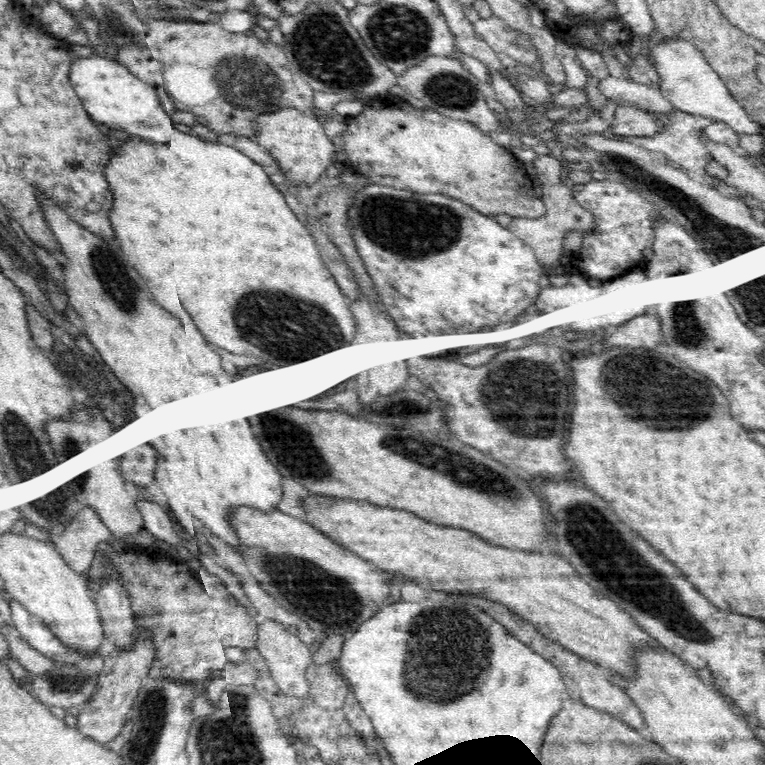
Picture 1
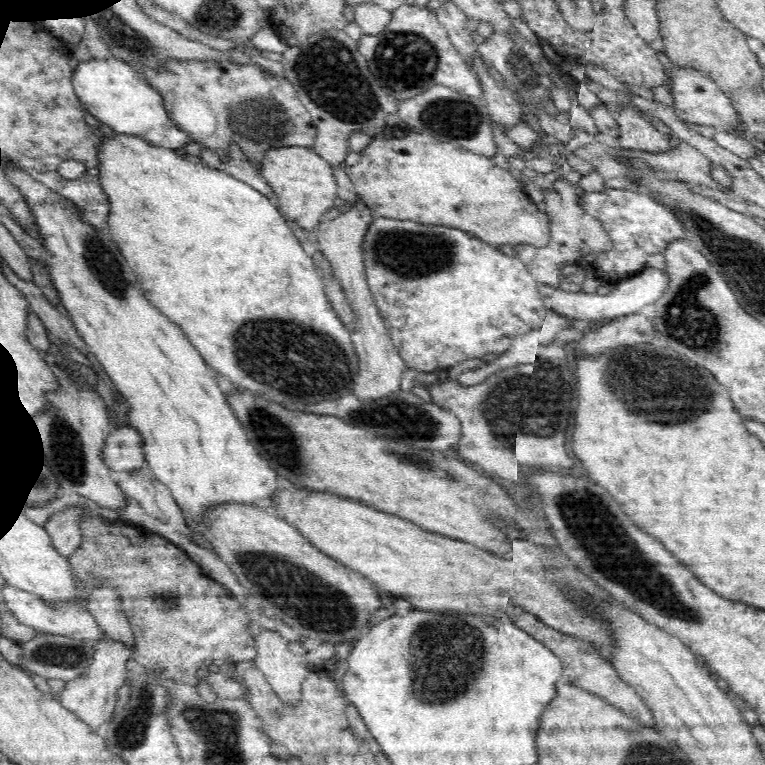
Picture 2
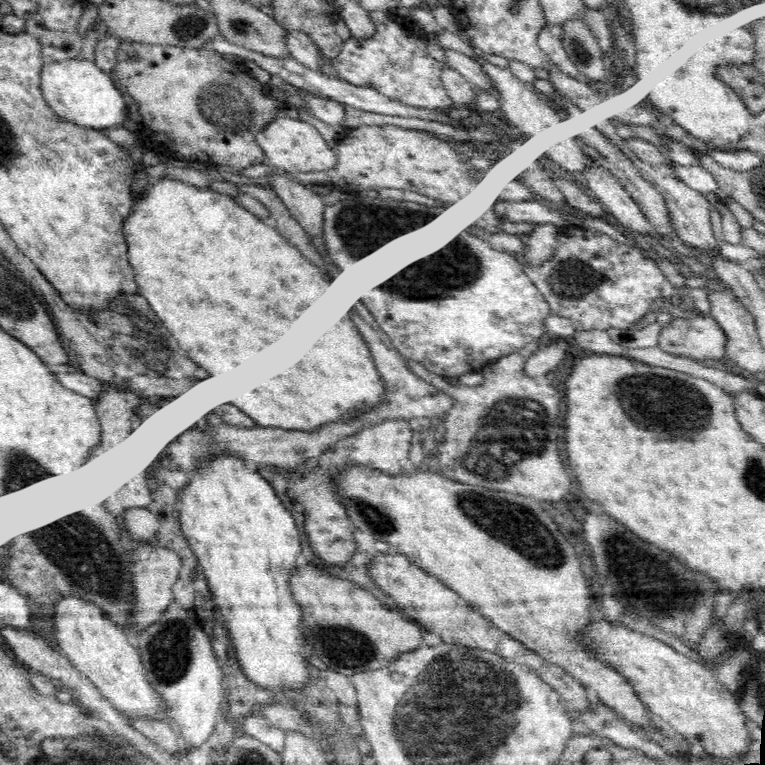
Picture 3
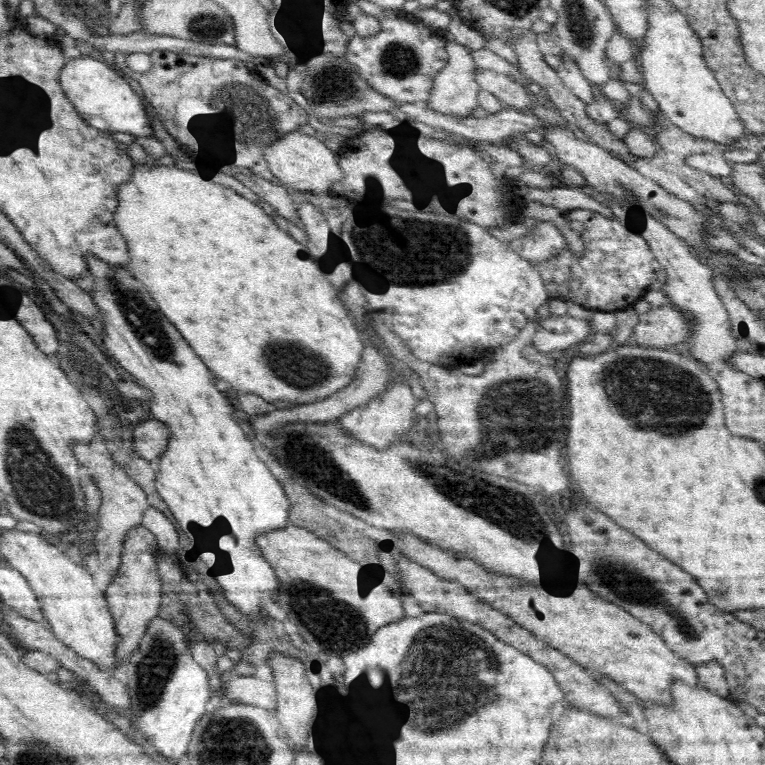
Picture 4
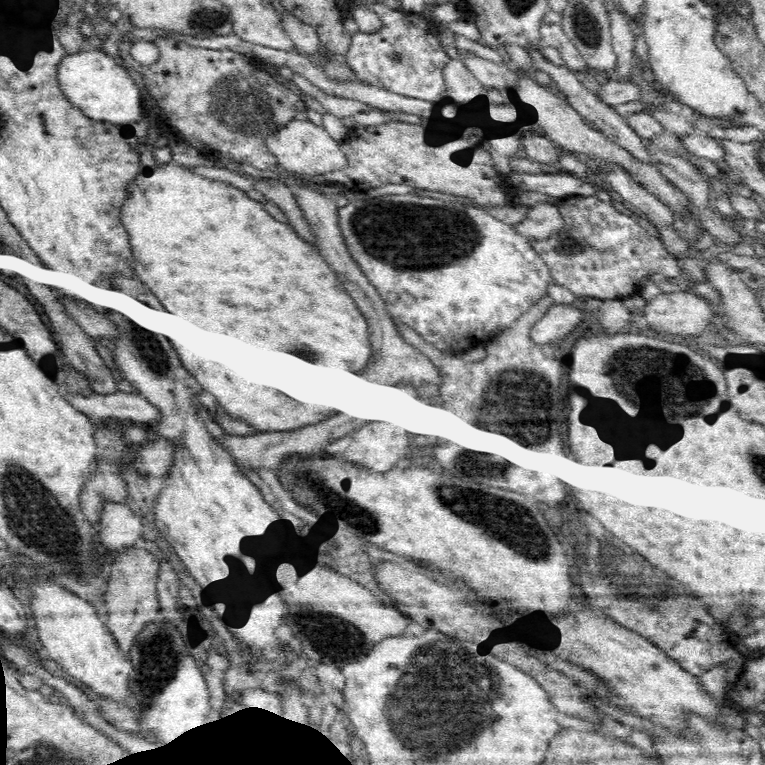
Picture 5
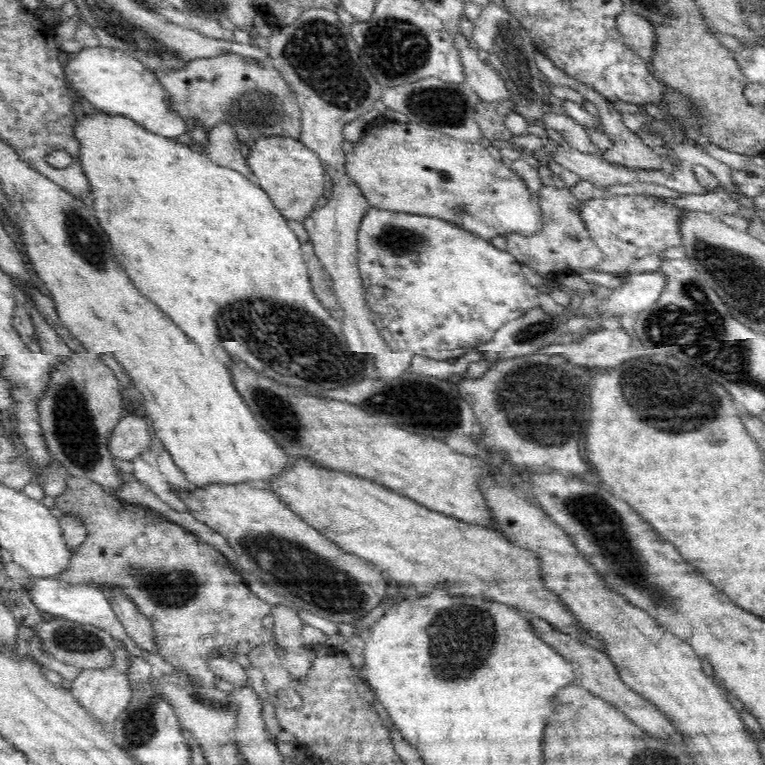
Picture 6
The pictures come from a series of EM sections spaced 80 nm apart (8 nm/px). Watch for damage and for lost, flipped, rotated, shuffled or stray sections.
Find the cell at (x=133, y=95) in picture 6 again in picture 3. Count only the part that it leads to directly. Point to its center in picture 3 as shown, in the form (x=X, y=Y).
(x=79, y=90)

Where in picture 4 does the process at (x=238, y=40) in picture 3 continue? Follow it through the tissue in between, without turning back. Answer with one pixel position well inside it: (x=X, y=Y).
(x=253, y=35)

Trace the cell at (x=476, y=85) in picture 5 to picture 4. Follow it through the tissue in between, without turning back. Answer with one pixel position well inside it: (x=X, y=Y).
(x=454, y=93)

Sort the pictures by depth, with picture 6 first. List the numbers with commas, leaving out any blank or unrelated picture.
6, 2, 1, 4, 5, 3

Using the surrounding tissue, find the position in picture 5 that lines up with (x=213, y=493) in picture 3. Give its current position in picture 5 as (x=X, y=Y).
(x=196, y=499)

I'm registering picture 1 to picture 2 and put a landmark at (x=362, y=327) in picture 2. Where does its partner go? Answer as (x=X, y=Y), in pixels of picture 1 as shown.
(x=357, y=294)

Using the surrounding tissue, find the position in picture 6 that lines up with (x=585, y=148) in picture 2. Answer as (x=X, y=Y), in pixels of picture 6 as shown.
(x=572, y=158)

